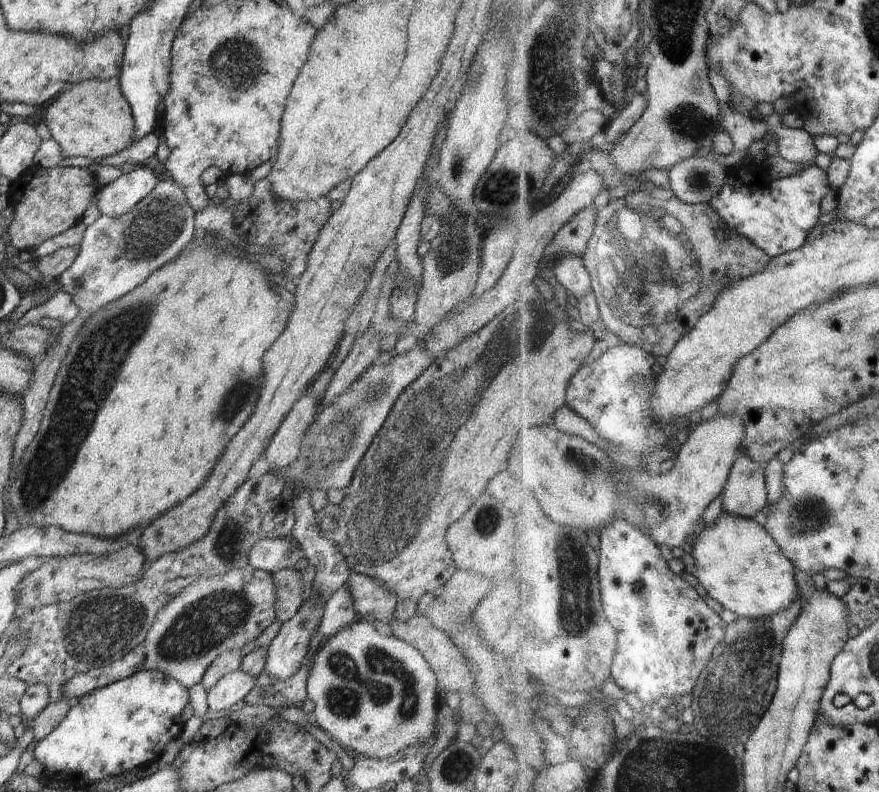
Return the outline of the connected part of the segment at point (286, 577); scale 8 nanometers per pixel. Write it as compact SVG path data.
M282 568L273 573L276 586L276 619L280 622L290 620L302 605L301 573L296 569Z

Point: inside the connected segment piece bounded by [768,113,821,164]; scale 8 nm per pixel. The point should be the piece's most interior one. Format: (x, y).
(798, 145)

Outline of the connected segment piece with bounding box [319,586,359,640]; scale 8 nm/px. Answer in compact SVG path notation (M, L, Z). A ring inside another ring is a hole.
M340 586L325 602L319 633L328 640L338 630L342 630L344 626L350 626L358 618L348 586Z

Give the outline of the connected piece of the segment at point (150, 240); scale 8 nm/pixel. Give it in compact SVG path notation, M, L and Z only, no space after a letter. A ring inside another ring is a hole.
M172 179L160 180L156 188L133 206L130 212L116 218L102 215L86 227L82 242L78 246L76 260L59 276L58 284L62 291L72 297L80 310L90 312L99 310L102 306L138 288L140 284L144 284L155 270L176 258L184 250L184 246L192 240L196 230L195 220L195 210L188 204L184 190Z

